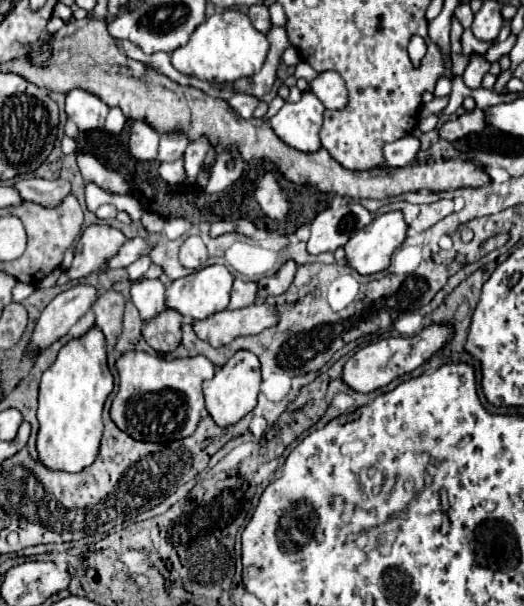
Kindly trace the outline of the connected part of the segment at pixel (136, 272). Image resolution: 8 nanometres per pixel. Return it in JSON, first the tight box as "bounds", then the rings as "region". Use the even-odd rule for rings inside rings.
{"bounds":[127,257,151,281],"region":[[[141,257],[141,259],[137,259],[133,265],[129,265],[127,267],[127,273],[129,273],[129,279],[131,281],[135,281],[135,279],[139,279],[147,269],[149,269],[149,265],[151,265],[151,261],[149,261],[149,257]]]}

